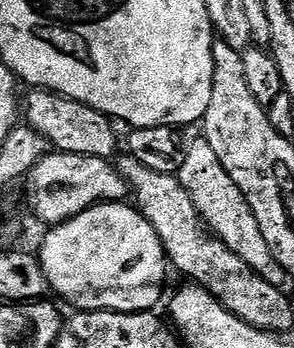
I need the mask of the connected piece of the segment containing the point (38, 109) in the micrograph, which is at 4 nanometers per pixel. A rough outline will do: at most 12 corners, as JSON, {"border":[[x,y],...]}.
{"border":[[33,89],[23,119],[67,155],[112,160],[114,120]]}

